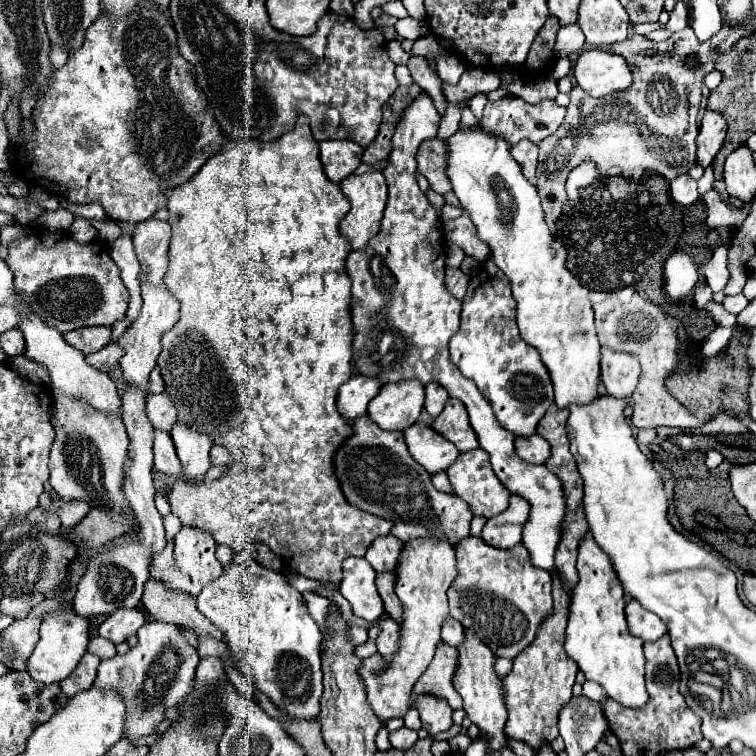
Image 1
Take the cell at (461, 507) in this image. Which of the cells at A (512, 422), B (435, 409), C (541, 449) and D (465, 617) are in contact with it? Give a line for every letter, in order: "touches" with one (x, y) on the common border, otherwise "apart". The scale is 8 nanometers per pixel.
A: apart
B: apart
C: apart
D: touches (462, 539)

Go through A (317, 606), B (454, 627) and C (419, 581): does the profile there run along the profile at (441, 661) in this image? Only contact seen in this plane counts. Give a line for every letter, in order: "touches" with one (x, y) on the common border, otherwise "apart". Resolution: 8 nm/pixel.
A: apart
B: touches (448, 644)
C: touches (422, 673)

